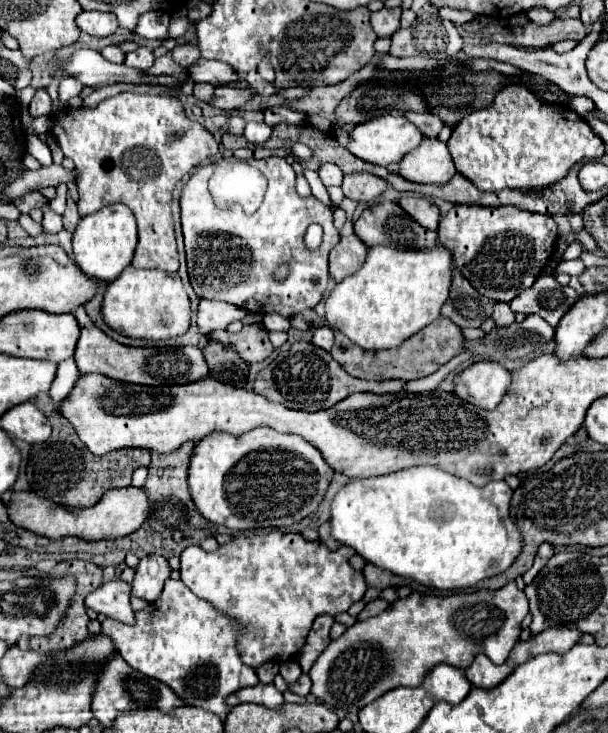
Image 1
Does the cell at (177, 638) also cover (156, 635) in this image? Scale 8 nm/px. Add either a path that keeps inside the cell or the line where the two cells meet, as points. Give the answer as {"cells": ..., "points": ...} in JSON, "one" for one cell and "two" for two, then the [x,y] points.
{"cells":"one","points":[[157,634]]}

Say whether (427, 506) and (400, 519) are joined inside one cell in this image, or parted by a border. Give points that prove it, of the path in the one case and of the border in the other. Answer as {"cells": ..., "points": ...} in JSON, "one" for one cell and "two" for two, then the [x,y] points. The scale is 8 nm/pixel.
{"cells":"one","points":[[410,504]]}

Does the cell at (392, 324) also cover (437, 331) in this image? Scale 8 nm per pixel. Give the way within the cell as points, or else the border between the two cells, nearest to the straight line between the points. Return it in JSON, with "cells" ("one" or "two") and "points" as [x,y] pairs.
{"cells":"two","points":[[379,349],[395,348],[403,344],[404,340],[416,335],[416,332],[425,328],[428,324],[432,324],[441,315]]}

